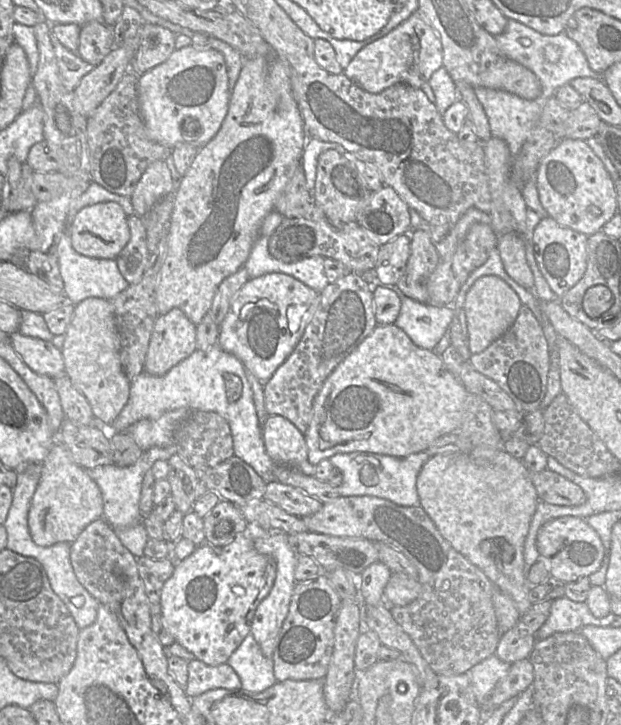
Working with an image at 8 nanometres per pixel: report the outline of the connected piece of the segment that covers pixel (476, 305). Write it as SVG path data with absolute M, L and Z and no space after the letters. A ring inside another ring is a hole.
M494 275L478 278L468 290L463 306L470 352L478 354L501 337L514 323L521 307L517 293L501 278Z

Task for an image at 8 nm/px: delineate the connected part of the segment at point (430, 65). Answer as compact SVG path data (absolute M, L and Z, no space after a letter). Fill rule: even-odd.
M417 10L385 36L360 49L343 73L369 93L380 93L398 84L420 88L442 66L442 44L437 33L420 17Z

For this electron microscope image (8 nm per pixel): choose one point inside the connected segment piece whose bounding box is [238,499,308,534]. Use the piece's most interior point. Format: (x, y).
(269, 516)

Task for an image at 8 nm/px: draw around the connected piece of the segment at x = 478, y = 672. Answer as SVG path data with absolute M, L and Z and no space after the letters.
M492 654L465 672L479 706L485 703L497 682L506 676L510 665Z

